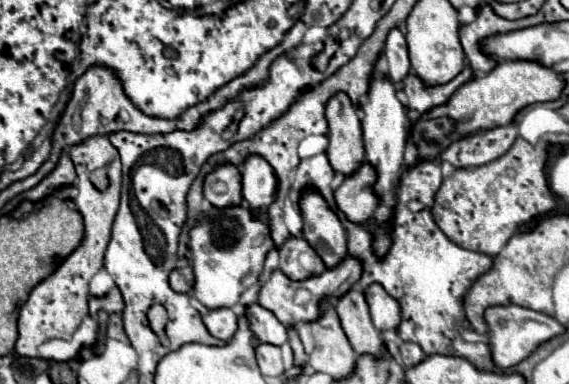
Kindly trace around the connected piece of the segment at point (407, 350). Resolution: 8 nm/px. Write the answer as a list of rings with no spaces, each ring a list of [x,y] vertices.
[[[403,342],[399,346],[399,350],[401,350],[401,356],[403,356],[405,368],[413,368],[425,358],[425,352],[419,348],[419,344],[413,344],[413,342]]]

